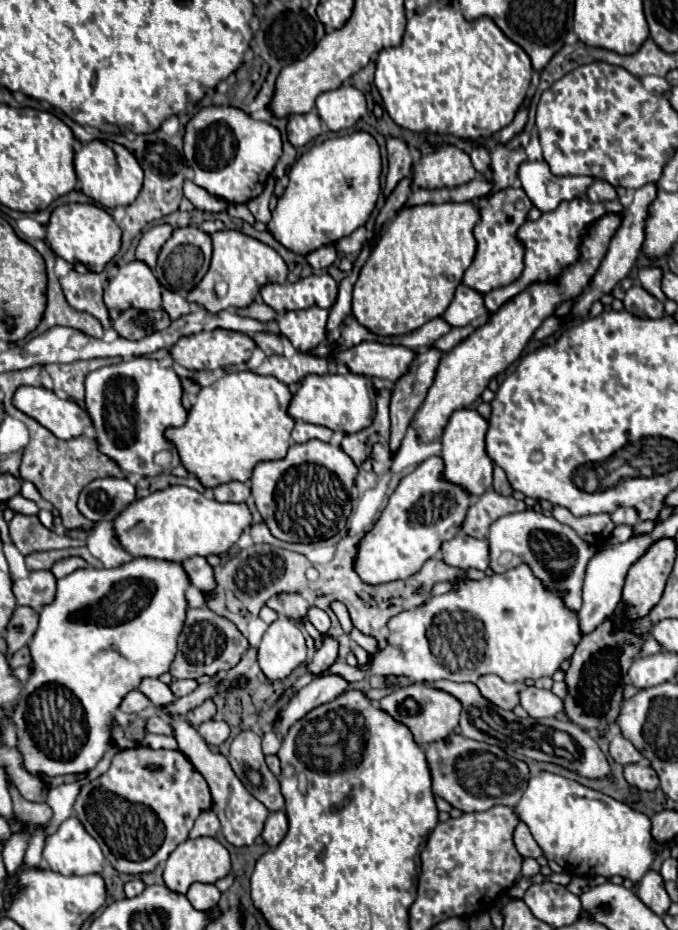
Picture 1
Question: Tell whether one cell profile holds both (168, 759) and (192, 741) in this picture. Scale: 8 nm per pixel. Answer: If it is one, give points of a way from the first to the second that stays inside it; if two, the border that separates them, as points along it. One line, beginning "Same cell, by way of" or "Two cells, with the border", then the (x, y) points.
Two cells, with the border (178, 749), (188, 757), (194, 768), (206, 779), (212, 793), (212, 809)

